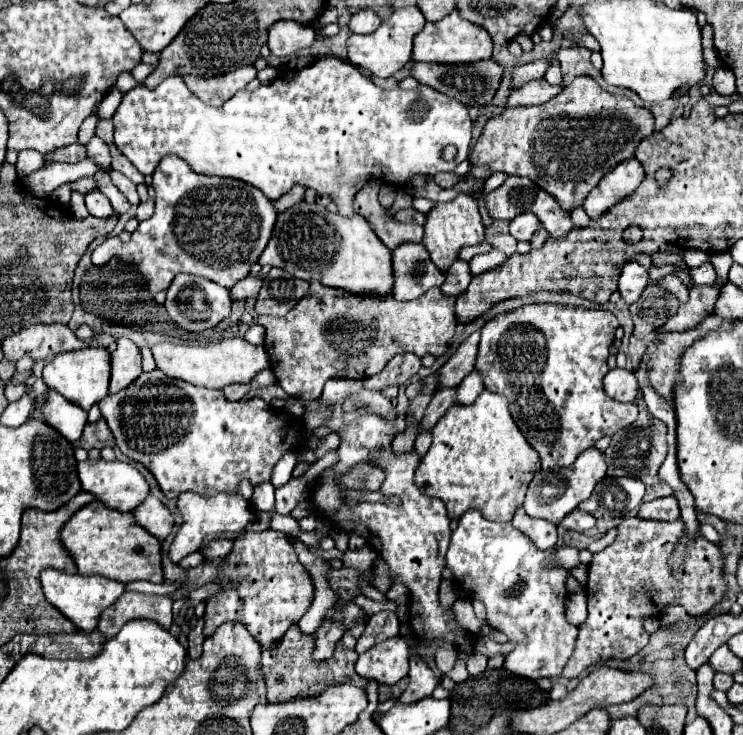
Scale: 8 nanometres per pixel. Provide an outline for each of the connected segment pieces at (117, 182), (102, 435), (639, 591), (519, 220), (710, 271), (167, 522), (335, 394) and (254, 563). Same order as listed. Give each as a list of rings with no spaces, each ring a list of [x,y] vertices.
[[[112,170],[110,176],[112,176],[114,186],[116,186],[116,188],[118,188],[126,198],[128,198],[130,204],[138,204],[138,202],[140,202],[138,192],[136,192],[136,184],[134,184],[130,178],[126,178],[124,174],[120,174],[120,172],[116,172],[116,170]]]
[[[100,418],[94,424],[86,424],[82,438],[74,446],[82,446],[84,450],[90,450],[90,448],[102,450],[106,446],[114,446],[114,436],[112,436],[110,428],[104,424],[104,420]]]
[[[628,516],[618,524],[618,536],[616,540],[604,548],[602,552],[596,552],[590,566],[588,566],[588,584],[586,584],[586,596],[588,596],[588,618],[580,626],[580,634],[574,646],[574,652],[570,660],[564,666],[562,676],[564,678],[576,678],[580,676],[588,666],[604,662],[608,658],[630,658],[636,652],[640,652],[649,642],[649,634],[643,626],[646,614],[660,614],[670,604],[680,604],[686,608],[690,616],[706,614],[726,592],[726,584],[722,580],[722,554],[718,546],[712,546],[708,540],[700,538],[696,544],[690,544],[686,564],[678,574],[672,574],[668,568],[668,556],[676,544],[676,540],[682,536],[684,524],[682,520],[676,522],[658,522],[658,520],[642,520],[638,516]]]
[[[524,212],[510,222],[510,234],[516,240],[530,240],[536,228],[538,228],[538,220],[536,216],[532,216],[532,212]]]
[[[710,262],[698,266],[698,268],[690,268],[690,274],[692,274],[692,280],[694,284],[706,284],[706,286],[712,286],[716,282],[716,270]]]
[[[148,496],[132,514],[136,518],[136,524],[140,524],[144,530],[148,530],[158,540],[164,540],[172,532],[174,516],[154,496]]]
[[[332,378],[329,379],[323,388],[322,400],[326,404],[334,404],[354,392],[358,392],[364,388],[364,380],[348,380],[348,378]]]
[[[244,532],[234,540],[232,552],[216,566],[216,570],[214,582],[220,584],[220,592],[206,602],[206,636],[210,636],[224,620],[236,620],[246,624],[248,632],[256,636],[262,646],[270,646],[284,636],[290,624],[306,614],[314,600],[312,578],[298,562],[298,554],[284,532]]]

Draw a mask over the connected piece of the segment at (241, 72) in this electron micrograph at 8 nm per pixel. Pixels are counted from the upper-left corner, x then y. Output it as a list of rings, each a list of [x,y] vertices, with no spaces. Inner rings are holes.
[[[254,66],[238,68],[236,72],[210,76],[210,78],[198,78],[198,76],[182,76],[186,86],[198,96],[204,104],[220,108],[226,100],[230,100],[238,90],[242,90],[252,78],[256,78],[258,70]]]

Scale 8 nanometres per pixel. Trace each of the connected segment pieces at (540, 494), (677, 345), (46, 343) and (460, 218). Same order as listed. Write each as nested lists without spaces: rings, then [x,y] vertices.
[[[594,446],[584,450],[572,466],[540,470],[528,486],[528,492],[526,492],[526,498],[524,498],[524,510],[530,516],[552,520],[554,524],[558,524],[562,520],[562,516],[572,512],[582,500],[586,500],[592,494],[594,486],[606,476],[606,470],[608,470],[606,456],[604,456],[604,452],[600,452]]]
[[[712,314],[694,330],[668,334],[662,342],[648,346],[650,384],[656,388],[658,394],[662,394],[666,400],[672,400],[672,390],[674,390],[676,376],[678,376],[680,352],[684,352],[684,348],[688,348],[696,338],[718,328],[720,324],[722,324],[722,318]]]
[[[32,324],[4,336],[2,340],[2,352],[8,360],[18,360],[20,356],[32,356],[38,360],[84,346],[90,346],[90,340],[78,340],[66,324]]]
[[[458,194],[454,200],[450,202],[438,202],[428,214],[426,214],[426,222],[424,222],[424,246],[430,252],[432,262],[440,268],[440,270],[448,270],[452,266],[452,262],[458,258],[458,252],[462,246],[470,246],[470,244],[478,244],[484,238],[484,226],[480,222],[480,212],[478,212],[478,204],[470,194]]]

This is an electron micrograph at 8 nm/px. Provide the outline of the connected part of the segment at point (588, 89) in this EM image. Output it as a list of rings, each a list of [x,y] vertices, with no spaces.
[[[578,76],[570,86],[566,86],[558,96],[540,106],[516,106],[504,110],[500,116],[494,116],[486,122],[484,132],[480,134],[476,146],[472,148],[472,164],[488,164],[492,170],[528,176],[532,182],[540,184],[546,192],[552,192],[564,208],[572,210],[574,204],[580,206],[584,196],[610,172],[618,162],[634,156],[636,146],[644,136],[654,132],[654,116],[650,110],[636,106],[624,96],[612,96],[604,92],[592,78]]]

